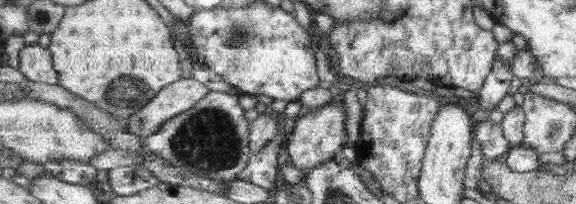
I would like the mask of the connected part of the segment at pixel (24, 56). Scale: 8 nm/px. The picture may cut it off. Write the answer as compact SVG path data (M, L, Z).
M37 44L24 46L19 52L18 69L27 80L45 84L60 82L49 47Z

